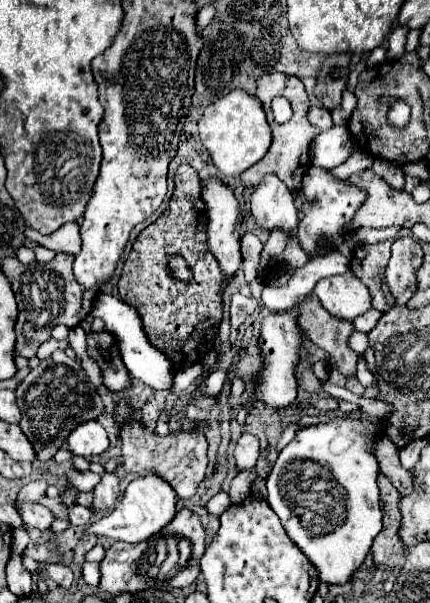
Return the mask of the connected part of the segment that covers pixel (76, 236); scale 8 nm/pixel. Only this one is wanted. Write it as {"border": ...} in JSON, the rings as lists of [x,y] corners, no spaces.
{"border":[[[70,222],[70,224],[64,224],[60,226],[60,230],[56,230],[54,234],[50,236],[44,236],[36,230],[26,230],[26,238],[32,242],[32,244],[38,244],[38,246],[44,246],[56,254],[68,254],[68,256],[76,256],[80,252],[80,232],[78,232],[78,224],[76,222]]]}

